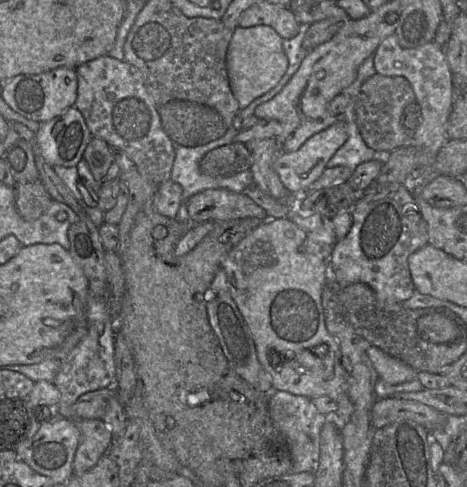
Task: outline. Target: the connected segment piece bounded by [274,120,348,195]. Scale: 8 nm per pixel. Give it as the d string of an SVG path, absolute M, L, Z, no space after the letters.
M338 120L328 128L314 134L296 151L280 152L274 161L274 170L280 181L292 195L301 195L326 169L328 161L348 138L343 120Z

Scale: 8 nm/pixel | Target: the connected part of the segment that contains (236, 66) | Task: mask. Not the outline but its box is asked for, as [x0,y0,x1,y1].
[226,26,288,108]

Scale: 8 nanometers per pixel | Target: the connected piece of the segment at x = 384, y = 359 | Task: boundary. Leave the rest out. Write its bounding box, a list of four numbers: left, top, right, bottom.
[366,345,418,384]

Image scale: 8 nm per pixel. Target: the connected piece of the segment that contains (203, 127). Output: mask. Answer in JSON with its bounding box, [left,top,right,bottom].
[158,100,227,147]

